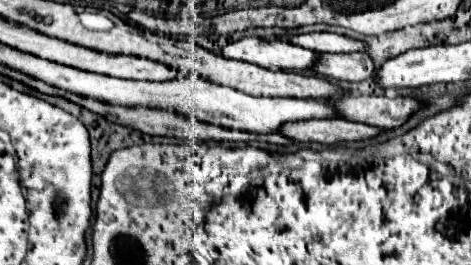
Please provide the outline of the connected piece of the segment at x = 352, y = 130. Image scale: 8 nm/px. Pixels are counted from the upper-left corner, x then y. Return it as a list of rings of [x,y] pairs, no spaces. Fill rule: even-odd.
[[[304,120],[284,124],[280,134],[298,142],[320,142],[320,144],[340,144],[340,142],[362,142],[384,134],[376,126],[366,126],[352,120]]]

